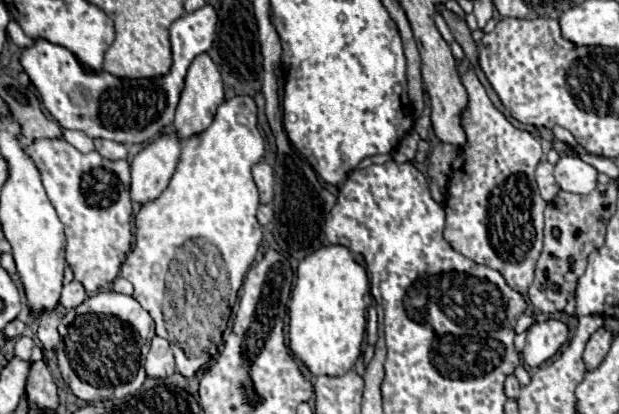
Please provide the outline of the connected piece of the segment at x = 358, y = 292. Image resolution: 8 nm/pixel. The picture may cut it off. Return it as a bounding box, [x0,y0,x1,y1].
[288,246,370,378]

